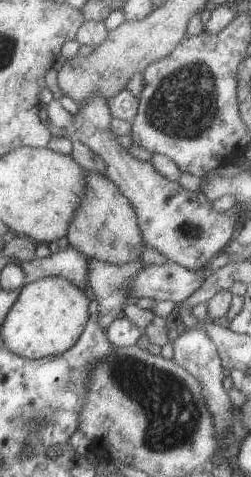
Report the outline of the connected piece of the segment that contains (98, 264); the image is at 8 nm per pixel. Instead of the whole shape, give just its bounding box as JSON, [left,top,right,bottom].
[88,259,144,329]

